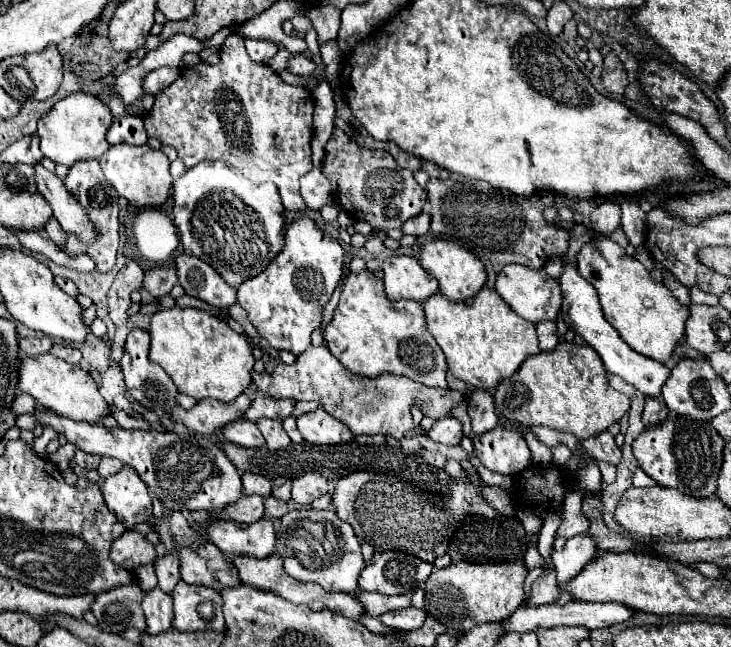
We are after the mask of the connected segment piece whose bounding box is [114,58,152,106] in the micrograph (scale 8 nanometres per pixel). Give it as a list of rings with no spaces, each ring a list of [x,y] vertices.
[[[144,58],[136,68],[128,68],[126,72],[118,74],[114,80],[118,82],[118,90],[122,94],[122,100],[126,106],[138,102],[142,96],[144,96],[144,90],[142,90],[142,78],[144,74],[150,70],[150,62]]]

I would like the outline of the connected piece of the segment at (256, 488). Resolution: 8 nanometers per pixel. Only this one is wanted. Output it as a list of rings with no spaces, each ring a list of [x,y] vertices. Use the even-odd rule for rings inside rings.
[[[246,472],[242,476],[242,484],[244,484],[244,494],[250,496],[250,494],[260,494],[264,498],[268,498],[272,494],[272,484],[268,478],[260,476],[260,474],[252,474],[252,472]]]

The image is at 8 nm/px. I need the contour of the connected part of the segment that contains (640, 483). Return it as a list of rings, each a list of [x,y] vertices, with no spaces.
[[[636,468],[634,476],[632,476],[632,486],[638,486],[638,488],[648,488],[648,486],[654,486],[656,482],[652,482],[650,476],[644,474],[642,468]]]

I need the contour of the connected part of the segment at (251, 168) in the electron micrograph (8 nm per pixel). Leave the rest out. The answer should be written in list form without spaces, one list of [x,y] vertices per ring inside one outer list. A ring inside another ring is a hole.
[[[232,32],[220,46],[218,64],[196,64],[180,68],[180,78],[172,82],[158,98],[154,100],[152,110],[144,118],[144,126],[148,136],[154,136],[162,144],[176,148],[178,158],[186,164],[186,168],[196,166],[202,160],[222,160],[234,168],[238,168],[248,180],[262,184],[272,180],[282,196],[282,204],[286,210],[302,212],[306,204],[300,196],[300,176],[312,170],[310,160],[310,140],[312,140],[312,114],[314,102],[312,94],[306,88],[286,84],[268,64],[252,62],[246,48],[244,38]]]

